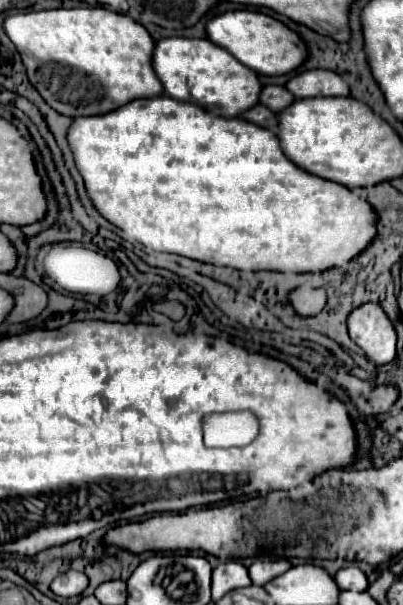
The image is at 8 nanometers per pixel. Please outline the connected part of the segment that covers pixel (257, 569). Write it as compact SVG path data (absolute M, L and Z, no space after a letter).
M257 559L249 567L249 577L255 585L265 585L287 569L291 569L291 563L287 559Z

